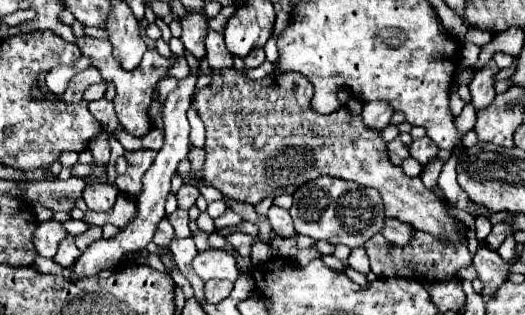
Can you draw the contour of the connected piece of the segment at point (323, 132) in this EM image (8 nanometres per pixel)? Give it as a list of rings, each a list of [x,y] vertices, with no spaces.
[[[223,69],[221,71],[223,85],[219,91],[213,91],[211,85],[199,89],[193,97],[193,107],[201,121],[205,123],[205,163],[201,169],[201,181],[219,189],[223,197],[233,201],[243,201],[257,205],[267,195],[293,195],[295,189],[319,175],[331,175],[337,179],[353,181],[357,185],[375,187],[383,199],[385,215],[395,217],[403,223],[409,223],[415,229],[435,233],[439,237],[447,237],[451,241],[459,239],[457,233],[457,219],[451,219],[447,215],[445,205],[439,201],[439,197],[427,189],[421,181],[421,177],[407,177],[401,167],[395,167],[387,157],[387,143],[381,137],[381,131],[367,129],[361,121],[361,117],[349,117],[347,109],[341,107],[339,111],[331,115],[319,115],[315,113],[309,103],[313,97],[311,83],[299,75],[293,73],[285,79],[279,79],[275,73],[251,81],[249,77],[243,77],[237,69]]]

